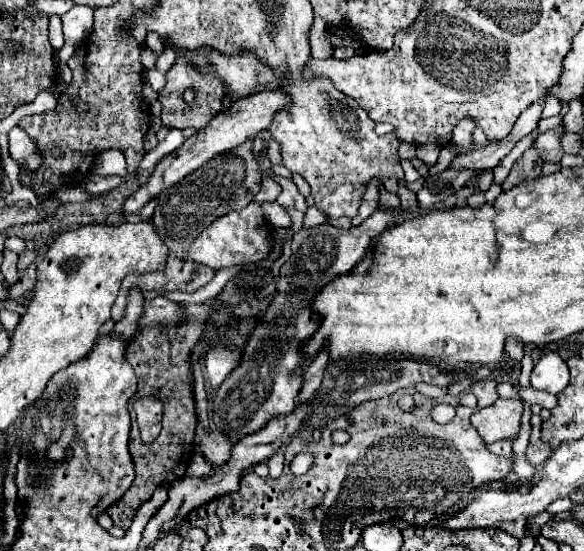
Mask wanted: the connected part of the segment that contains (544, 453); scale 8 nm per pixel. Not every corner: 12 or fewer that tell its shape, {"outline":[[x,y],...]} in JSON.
{"outline":[[543,441],[531,443],[527,457],[531,465],[543,465],[551,447]]}

